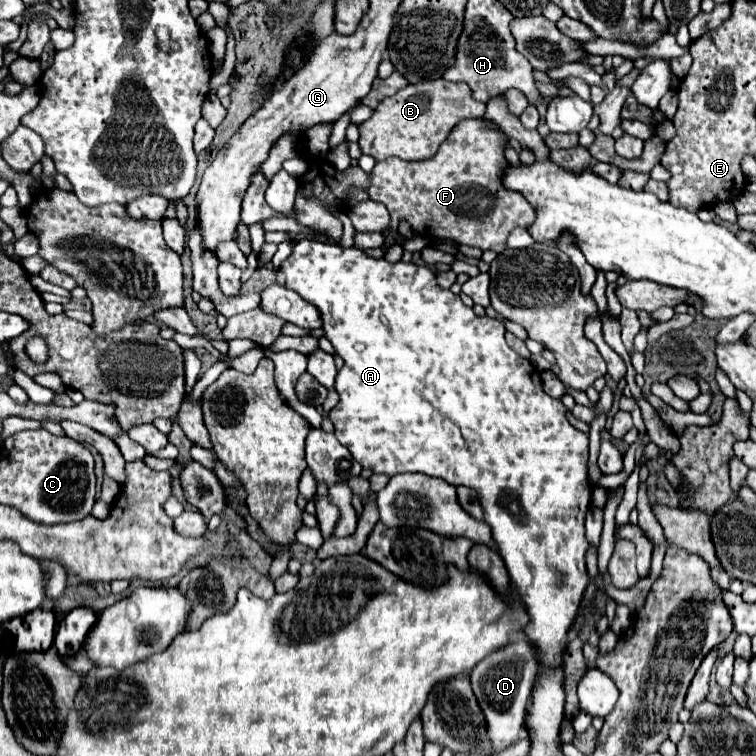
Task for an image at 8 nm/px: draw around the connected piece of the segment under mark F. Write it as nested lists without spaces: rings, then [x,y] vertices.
[[[471,118],[461,120],[449,134],[449,138],[441,144],[439,152],[421,162],[407,162],[401,158],[387,158],[383,162],[377,162],[377,166],[371,172],[371,186],[369,186],[369,198],[383,202],[391,214],[391,222],[397,228],[399,220],[407,220],[415,234],[427,234],[429,238],[449,238],[457,244],[475,246],[481,250],[493,250],[501,252],[507,248],[507,238],[513,228],[529,228],[529,222],[533,222],[533,208],[521,194],[513,190],[505,190],[501,186],[501,174],[505,174],[505,166],[509,166],[505,158],[509,138],[505,132],[487,118]]]

